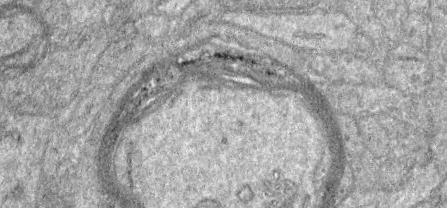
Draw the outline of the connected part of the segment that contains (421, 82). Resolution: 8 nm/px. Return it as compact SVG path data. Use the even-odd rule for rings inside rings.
M405 41L391 46L382 71L387 85L409 95L424 95L431 80L426 52Z

